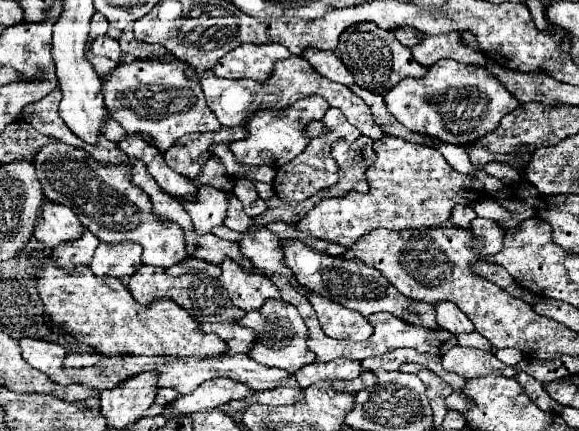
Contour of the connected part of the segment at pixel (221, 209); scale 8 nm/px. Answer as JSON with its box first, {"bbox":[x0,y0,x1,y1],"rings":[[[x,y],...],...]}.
{"bbox":[181,186,227,234],"rings":[[[201,186],[195,200],[181,202],[183,208],[189,212],[195,232],[207,234],[213,226],[223,224],[227,212],[227,196],[211,186]]]}

